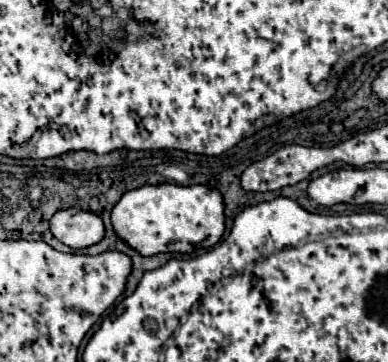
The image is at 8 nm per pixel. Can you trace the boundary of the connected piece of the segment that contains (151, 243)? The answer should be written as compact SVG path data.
M144 185L122 195L112 209L112 225L118 237L140 255L190 253L200 247L216 245L224 235L224 201L220 191L208 185Z

